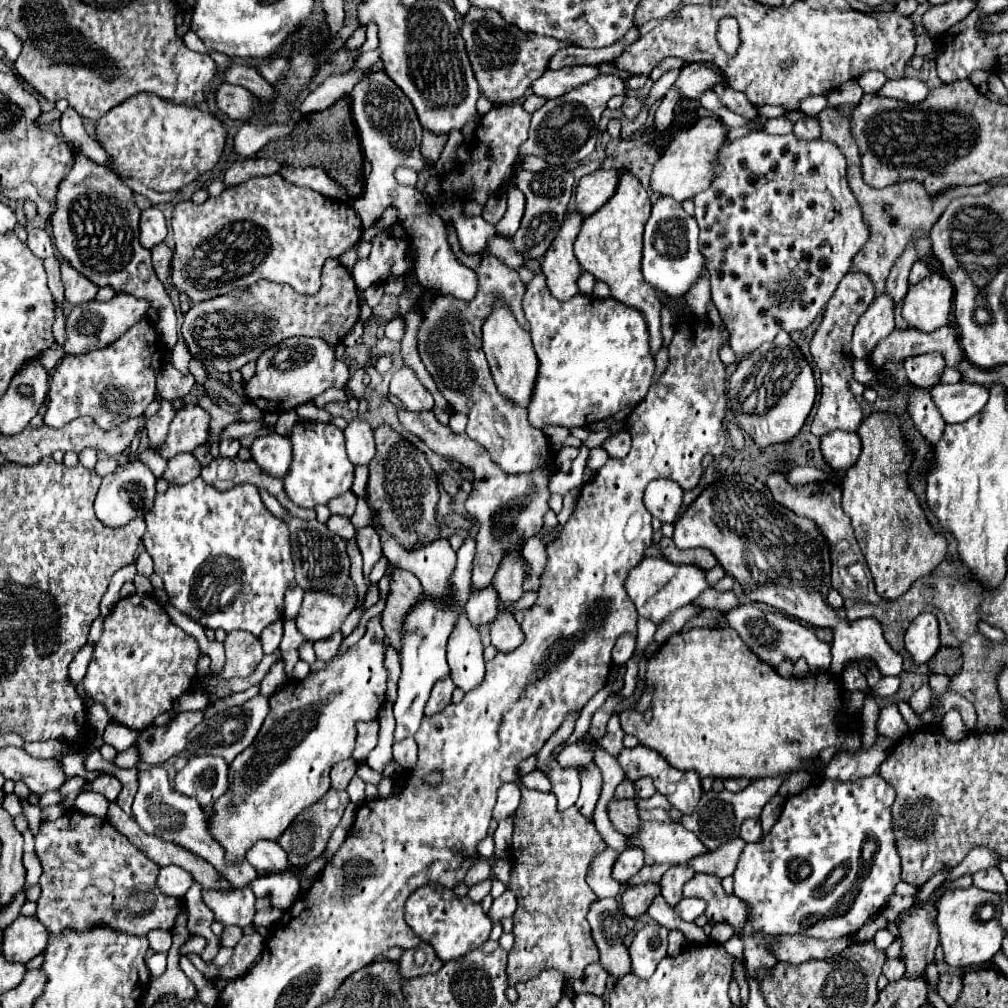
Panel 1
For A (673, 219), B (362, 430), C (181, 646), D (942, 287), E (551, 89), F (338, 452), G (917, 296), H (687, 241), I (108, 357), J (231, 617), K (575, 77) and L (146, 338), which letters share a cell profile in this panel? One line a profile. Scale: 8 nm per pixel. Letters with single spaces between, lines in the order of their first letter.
A H
B
C
D G
E K
F
I L
J

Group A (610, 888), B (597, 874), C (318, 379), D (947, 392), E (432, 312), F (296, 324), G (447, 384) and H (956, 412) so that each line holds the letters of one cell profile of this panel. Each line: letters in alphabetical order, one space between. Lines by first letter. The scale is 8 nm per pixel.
A B
C
D H
E G
F

